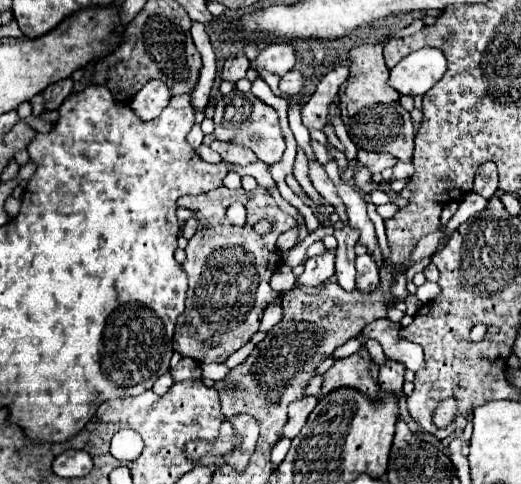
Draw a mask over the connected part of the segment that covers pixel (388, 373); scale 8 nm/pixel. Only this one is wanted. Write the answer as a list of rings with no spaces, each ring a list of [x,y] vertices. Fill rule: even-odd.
[[[385,360],[379,366],[379,386],[387,392],[399,394],[403,388],[403,374],[405,374],[405,366],[401,366],[395,360]]]

